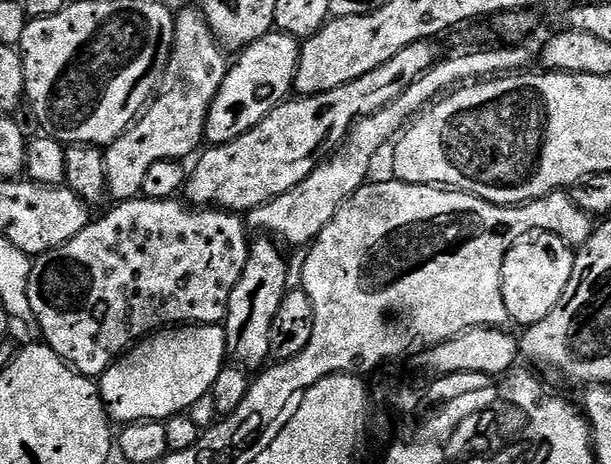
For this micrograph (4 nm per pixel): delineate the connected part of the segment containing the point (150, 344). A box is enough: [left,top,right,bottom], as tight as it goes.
[99,324,230,425]

